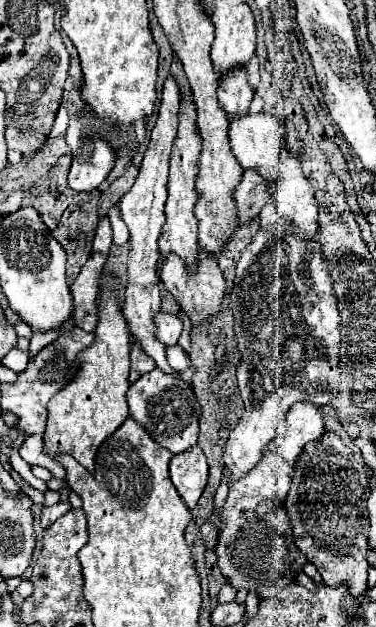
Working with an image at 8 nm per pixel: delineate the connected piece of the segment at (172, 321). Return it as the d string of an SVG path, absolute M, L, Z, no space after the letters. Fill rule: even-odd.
M161 311L155 315L155 325L157 325L155 335L163 345L175 345L181 331L183 331L183 323L179 317L169 315L169 313L161 313Z

